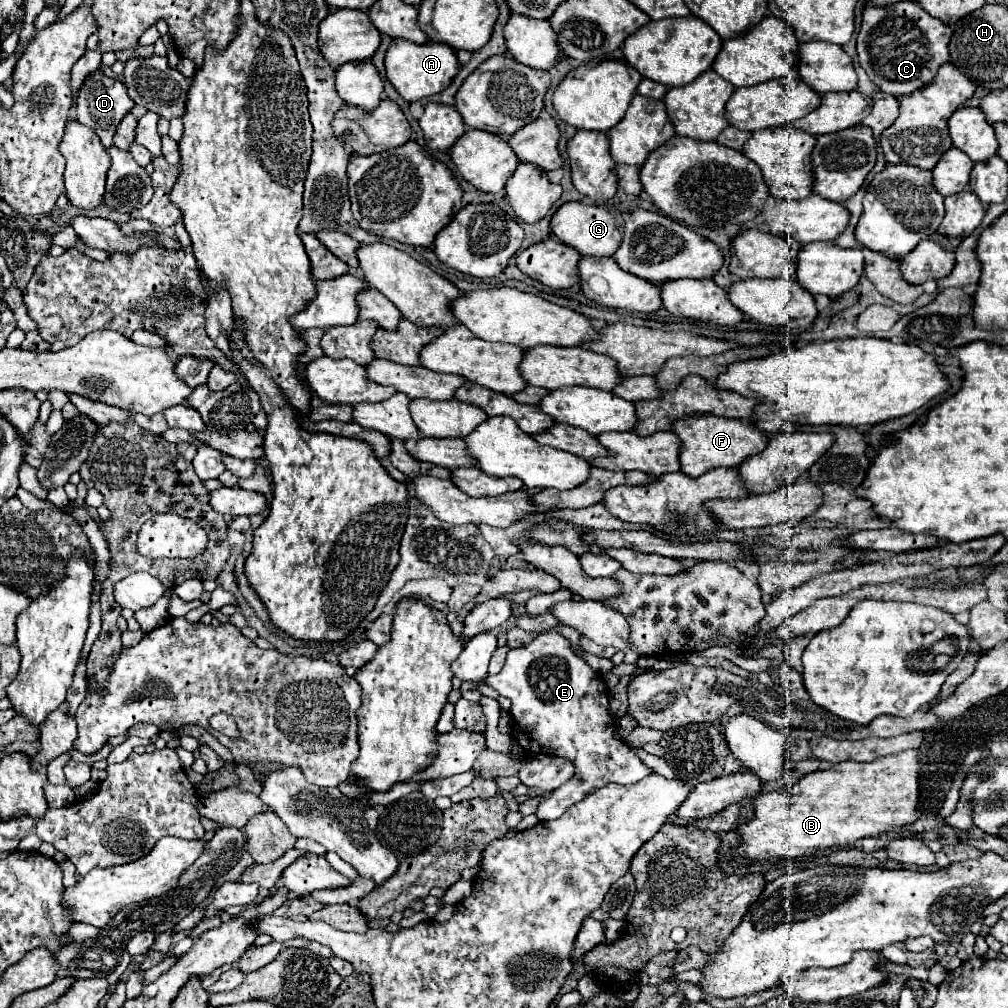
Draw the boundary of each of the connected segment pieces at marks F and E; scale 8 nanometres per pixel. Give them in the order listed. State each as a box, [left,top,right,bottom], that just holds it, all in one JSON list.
[[673,416,769,478],[477,630,653,822]]

